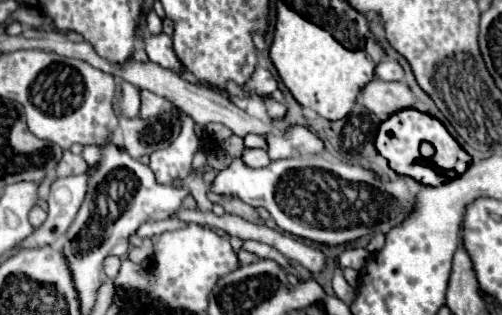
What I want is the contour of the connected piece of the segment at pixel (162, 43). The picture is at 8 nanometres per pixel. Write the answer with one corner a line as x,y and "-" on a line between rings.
166,33
148,35
148,37
144,37
142,41
144,41
144,51
146,51
146,55
150,57
150,61
154,61
154,63
158,63
160,67
166,67
166,69
170,69
170,71
182,69
180,61
178,61
176,55
174,55
172,39
170,39

